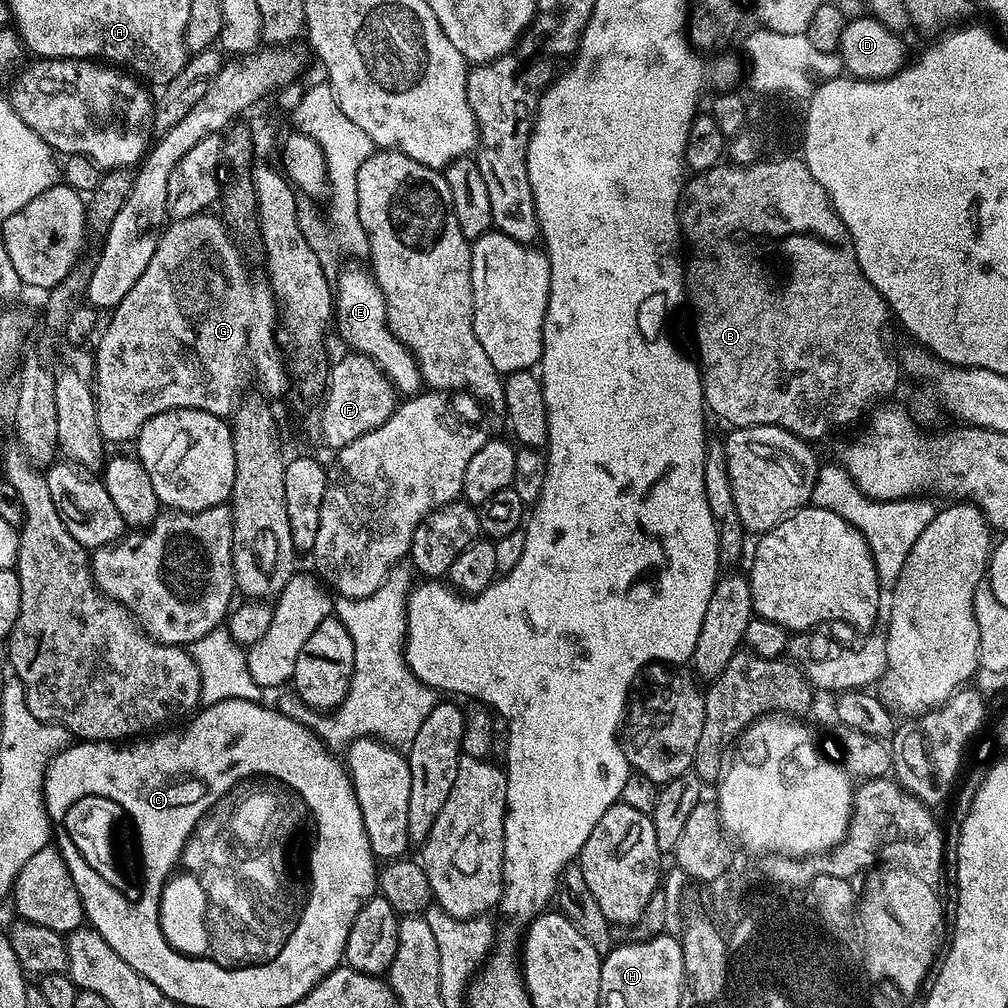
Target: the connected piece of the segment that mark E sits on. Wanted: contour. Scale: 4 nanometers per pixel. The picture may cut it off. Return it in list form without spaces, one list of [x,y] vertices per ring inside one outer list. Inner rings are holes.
[[[367,267],[350,268],[334,282],[334,332],[337,332],[353,353],[370,358],[386,374],[401,397],[421,391],[420,368],[410,349],[390,330],[386,298]]]

